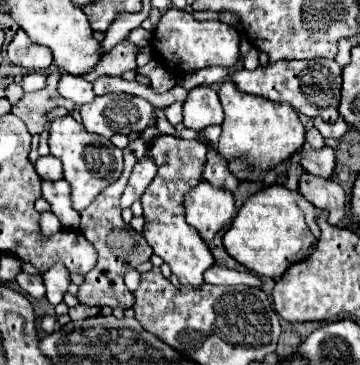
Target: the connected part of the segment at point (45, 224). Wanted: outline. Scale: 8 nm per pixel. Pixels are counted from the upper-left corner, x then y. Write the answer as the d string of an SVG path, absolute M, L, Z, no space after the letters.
M43 212L41 218L39 218L39 228L41 228L41 236L49 238L55 232L61 230L61 224L59 224L59 218L53 212Z

